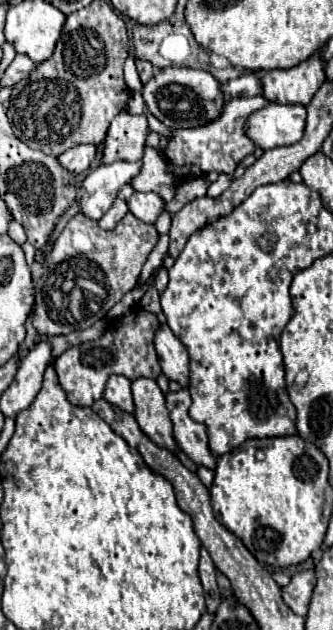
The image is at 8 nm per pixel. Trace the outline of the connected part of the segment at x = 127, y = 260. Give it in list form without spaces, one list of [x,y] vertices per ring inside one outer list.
[[[130,211],[112,231],[104,231],[84,213],[74,215],[58,235],[46,257],[44,273],[36,281],[34,327],[48,337],[68,335],[70,331],[92,327],[136,287],[142,265],[158,243],[154,225],[142,223]]]

